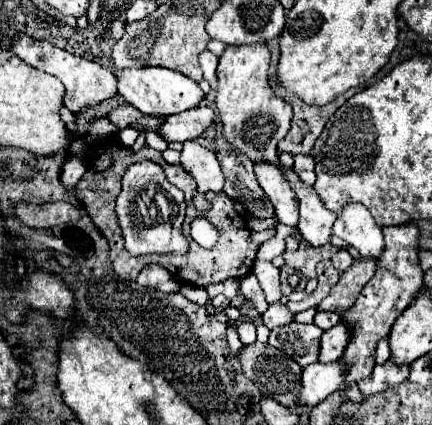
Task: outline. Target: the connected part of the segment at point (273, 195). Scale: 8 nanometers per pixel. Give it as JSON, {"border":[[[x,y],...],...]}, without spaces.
{"border":[[[257,163],[255,165],[255,175],[259,185],[263,187],[265,195],[275,207],[275,215],[279,217],[281,223],[295,227],[299,223],[299,205],[295,199],[295,193],[279,167],[269,165],[269,163]]]}

